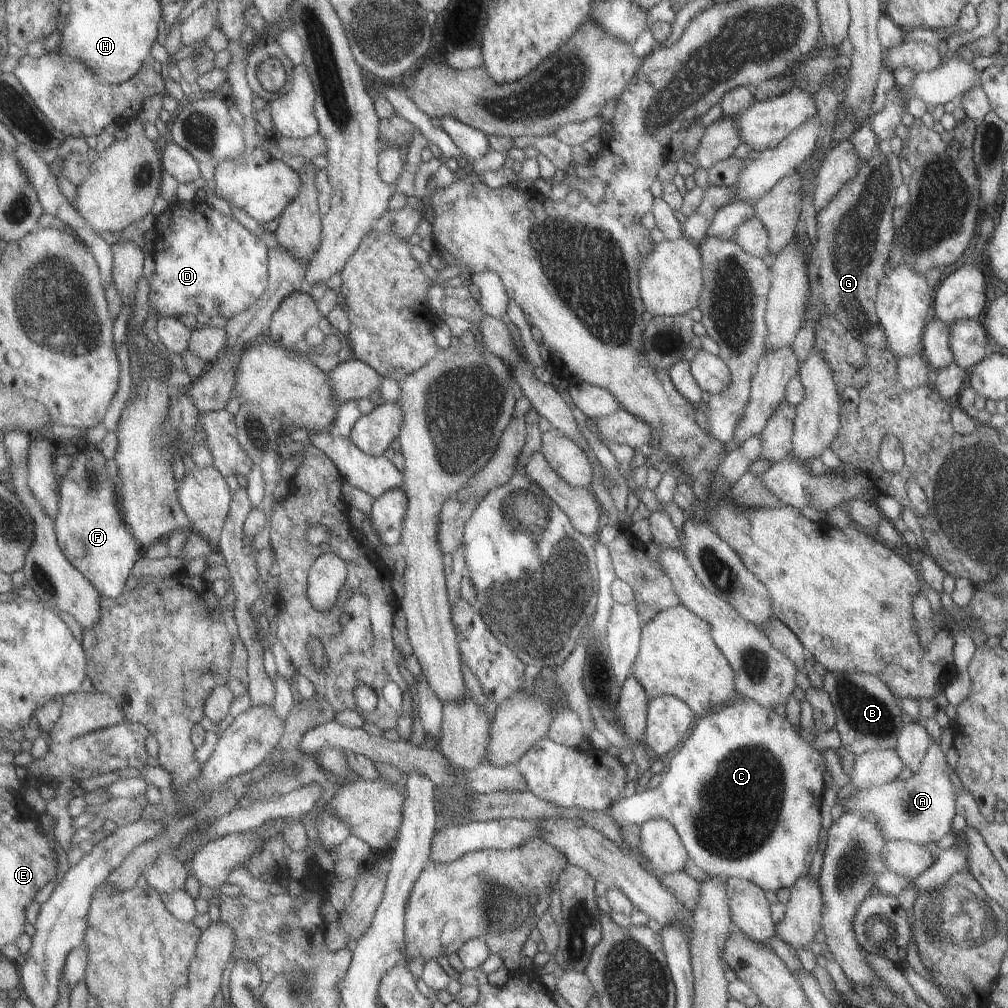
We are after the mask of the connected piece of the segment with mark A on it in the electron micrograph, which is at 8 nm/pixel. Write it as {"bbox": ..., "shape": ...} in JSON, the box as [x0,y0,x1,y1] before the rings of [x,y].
{"bbox":[844,739,959,845],"shape":[[[936,739],[930,743],[919,769],[910,776],[908,780],[901,781],[899,778],[877,787],[866,787],[865,789],[853,788],[851,795],[847,798],[848,803],[844,810],[851,813],[862,813],[875,818],[880,832],[883,834],[886,842],[896,839],[898,841],[910,841],[921,845],[937,843],[952,828],[952,819],[957,814],[956,797],[959,789],[952,784],[950,779],[950,767],[946,761],[946,754],[940,747],[940,741]]]}

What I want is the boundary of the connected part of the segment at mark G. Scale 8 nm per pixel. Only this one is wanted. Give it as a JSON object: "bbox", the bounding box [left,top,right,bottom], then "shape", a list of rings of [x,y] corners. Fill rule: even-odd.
{"bbox":[804,147,902,348],"shape":[[[876,147],[858,174],[819,212],[816,242],[807,264],[811,304],[805,308],[804,326],[817,326],[823,317],[829,317],[864,345],[887,348],[885,330],[876,316],[873,300],[894,242],[895,198],[902,183],[899,158],[894,153],[883,154]]]}

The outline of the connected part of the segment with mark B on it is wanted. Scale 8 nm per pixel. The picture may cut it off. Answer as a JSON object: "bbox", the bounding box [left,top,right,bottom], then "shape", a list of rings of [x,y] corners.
{"bbox":[823,672,904,758],"shape":[[[832,672],[823,676],[823,689],[834,705],[835,727],[842,745],[853,752],[855,758],[867,750],[895,749],[904,722],[901,704],[892,691],[876,675],[861,672]]]}

